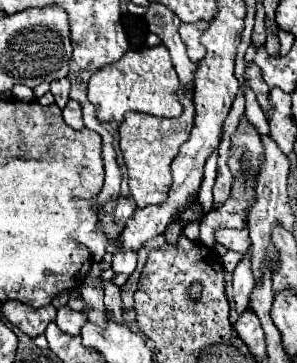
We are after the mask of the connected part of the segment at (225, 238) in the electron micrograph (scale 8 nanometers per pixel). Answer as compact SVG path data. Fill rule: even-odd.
M218 228L214 232L216 244L222 244L228 250L244 254L250 248L250 236L246 230L230 230L230 228Z

